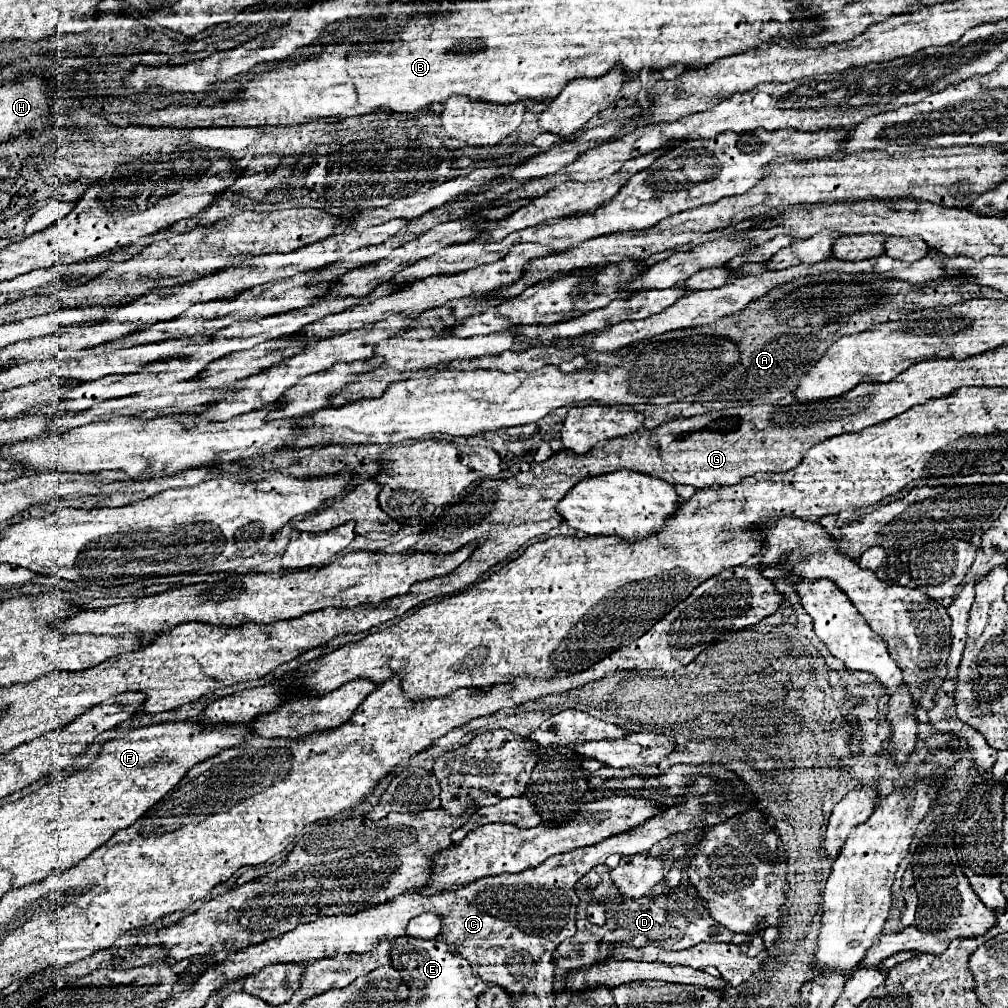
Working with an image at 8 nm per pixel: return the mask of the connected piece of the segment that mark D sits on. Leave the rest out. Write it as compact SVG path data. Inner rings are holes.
M598 864L576 882L576 894L580 898L580 908L576 914L578 932L570 938L570 944L574 944L574 948L582 948L582 956L594 956L594 962L606 960L616 944L630 948L658 946L666 950L684 950L700 942L732 942L734 938L734 932L722 928L710 916L706 902L696 892L696 888L692 888L692 884L680 884L678 890L634 900L618 894L616 884L610 880L610 868L606 864ZM592 902L604 902L606 922L602 926L592 924L586 916L586 908Z

